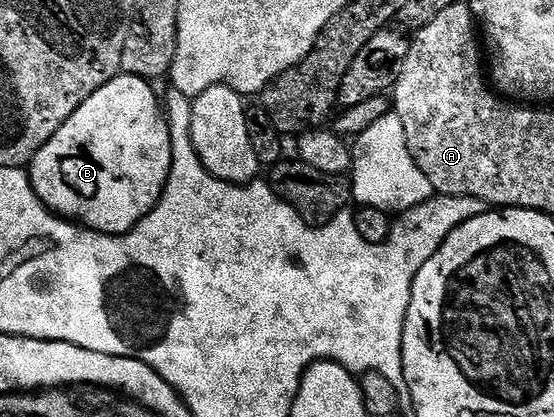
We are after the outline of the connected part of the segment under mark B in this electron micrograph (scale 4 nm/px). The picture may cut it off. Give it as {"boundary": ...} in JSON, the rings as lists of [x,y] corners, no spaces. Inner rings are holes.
{"boundary":[[[122,73],[100,87],[52,135],[52,139],[35,155],[28,166],[30,181],[36,195],[60,217],[73,219],[77,224],[95,229],[97,233],[117,235],[135,229],[156,207],[166,190],[170,168],[174,162],[174,144],[170,142],[170,127],[163,102],[145,77]]]}

